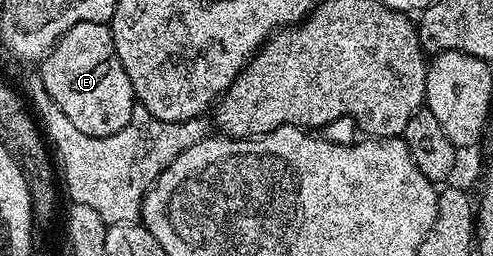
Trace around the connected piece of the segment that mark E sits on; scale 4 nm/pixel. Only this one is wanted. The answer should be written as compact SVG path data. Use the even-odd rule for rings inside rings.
M81 22L58 39L50 53L41 59L40 77L48 96L88 136L103 138L120 132L130 125L136 109L132 80L116 56L116 44L112 40L109 25L104 22Z

